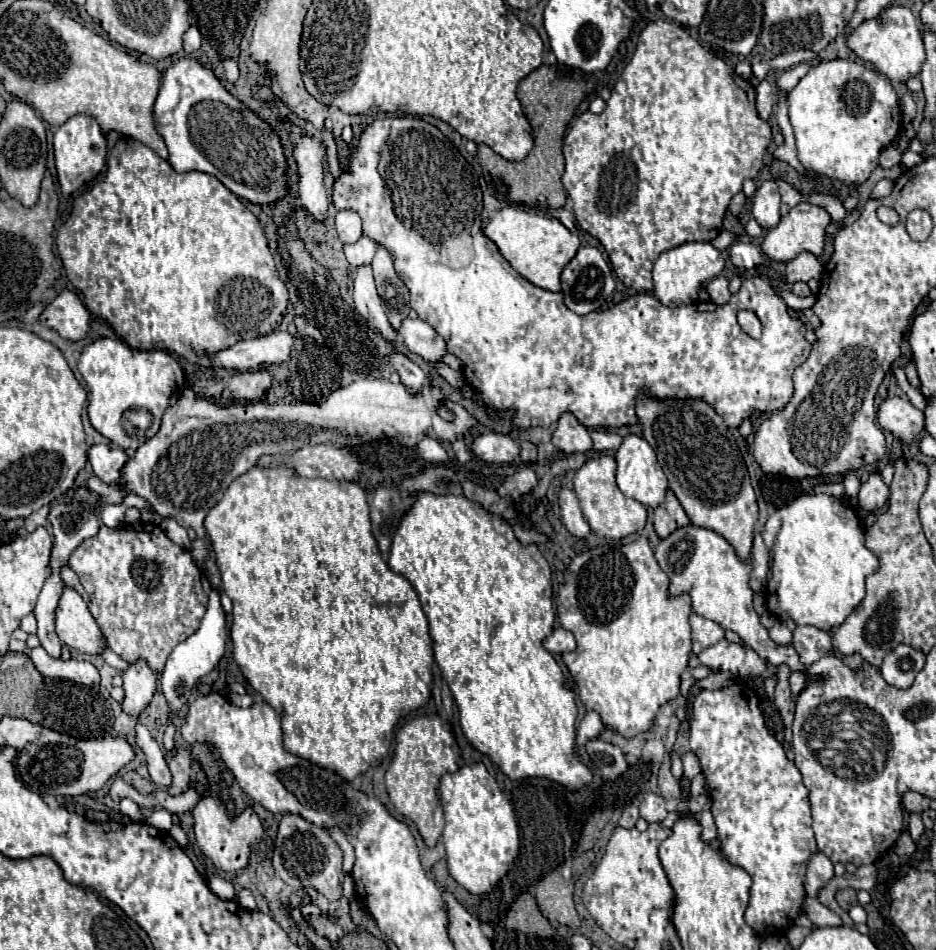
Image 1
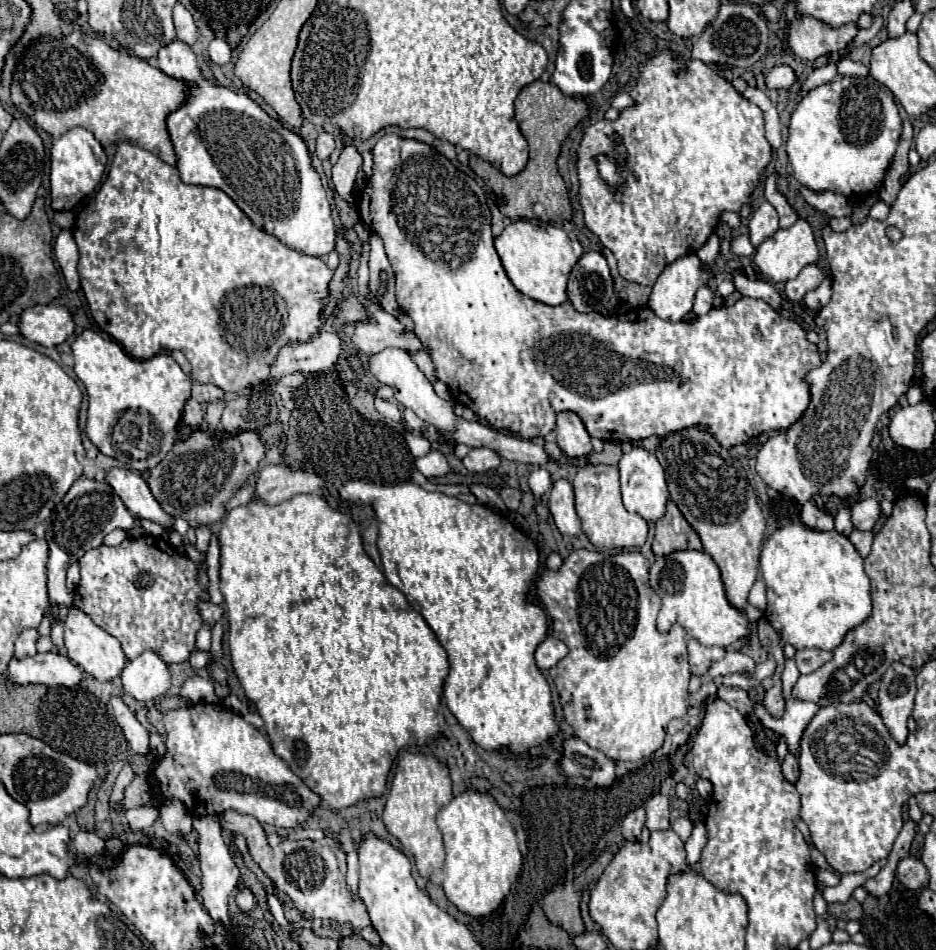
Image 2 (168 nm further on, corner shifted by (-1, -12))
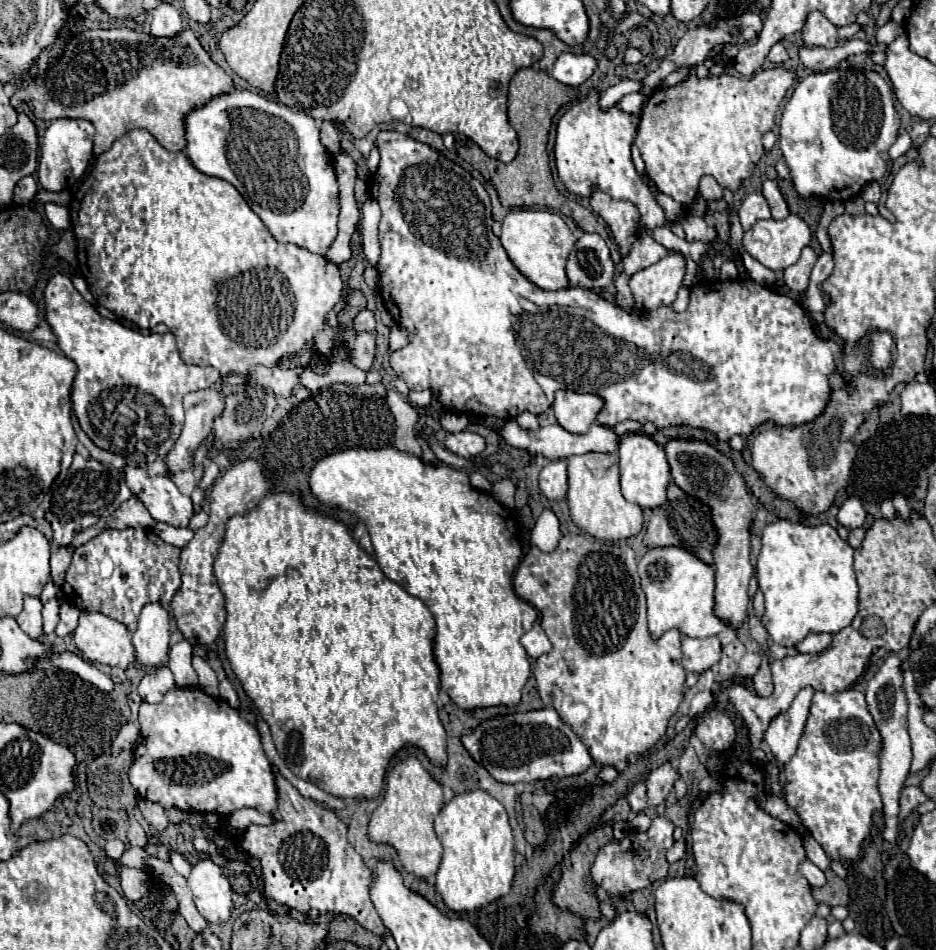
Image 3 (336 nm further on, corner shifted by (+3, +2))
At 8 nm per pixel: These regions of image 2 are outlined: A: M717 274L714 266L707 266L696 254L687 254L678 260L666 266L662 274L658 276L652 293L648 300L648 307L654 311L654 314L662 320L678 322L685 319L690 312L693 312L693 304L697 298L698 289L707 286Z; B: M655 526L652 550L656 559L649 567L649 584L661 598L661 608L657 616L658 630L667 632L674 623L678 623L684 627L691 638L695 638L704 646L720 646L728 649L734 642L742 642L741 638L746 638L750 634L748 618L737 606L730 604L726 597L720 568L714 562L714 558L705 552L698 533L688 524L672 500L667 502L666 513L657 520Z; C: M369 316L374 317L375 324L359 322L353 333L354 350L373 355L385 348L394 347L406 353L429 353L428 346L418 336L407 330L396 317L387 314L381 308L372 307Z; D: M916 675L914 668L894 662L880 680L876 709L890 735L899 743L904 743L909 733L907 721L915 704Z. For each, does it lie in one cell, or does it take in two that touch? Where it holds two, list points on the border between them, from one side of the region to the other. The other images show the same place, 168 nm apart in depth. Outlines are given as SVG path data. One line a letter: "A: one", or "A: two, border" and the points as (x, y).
A: one
B: two, border (702, 549), (677, 549), (656, 557)
C: one
D: one

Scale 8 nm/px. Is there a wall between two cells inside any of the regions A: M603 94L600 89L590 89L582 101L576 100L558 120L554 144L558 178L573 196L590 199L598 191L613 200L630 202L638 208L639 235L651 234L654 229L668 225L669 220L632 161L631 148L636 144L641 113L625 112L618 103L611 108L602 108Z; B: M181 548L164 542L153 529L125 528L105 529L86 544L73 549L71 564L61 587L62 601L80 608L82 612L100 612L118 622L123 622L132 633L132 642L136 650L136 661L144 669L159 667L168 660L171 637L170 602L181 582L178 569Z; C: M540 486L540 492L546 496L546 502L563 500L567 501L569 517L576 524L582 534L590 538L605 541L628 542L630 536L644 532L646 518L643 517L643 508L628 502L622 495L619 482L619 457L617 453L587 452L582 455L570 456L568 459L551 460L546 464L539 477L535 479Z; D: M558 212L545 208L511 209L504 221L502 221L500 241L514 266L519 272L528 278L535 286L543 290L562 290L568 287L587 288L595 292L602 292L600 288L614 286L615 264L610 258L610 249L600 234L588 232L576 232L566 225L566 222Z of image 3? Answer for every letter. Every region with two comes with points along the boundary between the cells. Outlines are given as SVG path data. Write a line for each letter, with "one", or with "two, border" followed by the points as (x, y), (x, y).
A: one
B: two, border (169, 610), (158, 600), (145, 603), (139, 611), (137, 625), (132, 633)
C: two, border (566, 460), (567, 492), (564, 496), (565, 498)
D: two, border (578, 234), (567, 255), (565, 265), (565, 274), (569, 286)

